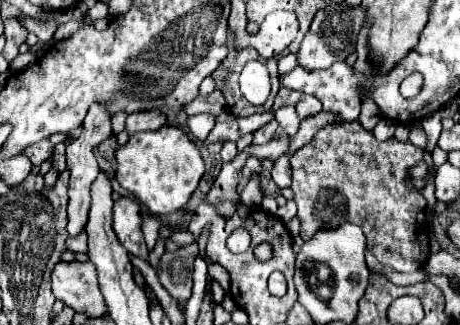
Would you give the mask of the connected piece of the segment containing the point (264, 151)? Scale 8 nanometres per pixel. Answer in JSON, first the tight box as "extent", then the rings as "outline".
{"extent":[241,135,289,159],"outline":[[[279,135],[277,137],[277,141],[273,139],[273,141],[269,141],[269,143],[265,143],[265,145],[259,145],[259,147],[249,147],[249,151],[243,151],[241,153],[241,157],[257,157],[257,159],[275,159],[275,157],[281,157],[281,155],[285,155],[287,153],[287,147],[289,147],[289,137],[287,135]]]}

